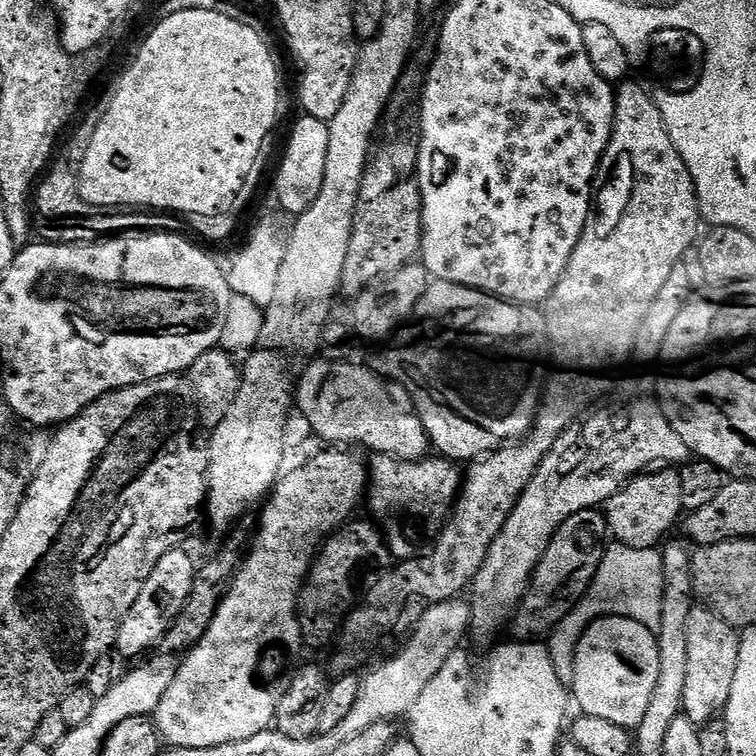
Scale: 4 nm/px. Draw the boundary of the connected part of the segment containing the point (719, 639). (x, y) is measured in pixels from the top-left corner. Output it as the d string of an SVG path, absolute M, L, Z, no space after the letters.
M693 606L686 622L686 636L688 669L682 694L682 714L690 718L690 722L703 726L723 717L730 702L730 689L734 686L734 674L738 670L740 632L712 608Z

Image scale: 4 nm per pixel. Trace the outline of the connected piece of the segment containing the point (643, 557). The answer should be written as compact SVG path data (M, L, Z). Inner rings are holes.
M625 544L609 547L604 553L598 574L592 580L584 597L566 614L561 624L547 637L548 653L554 662L558 678L571 681L574 674L574 654L582 634L601 616L631 616L659 618L662 614L662 558L656 548L631 548Z

